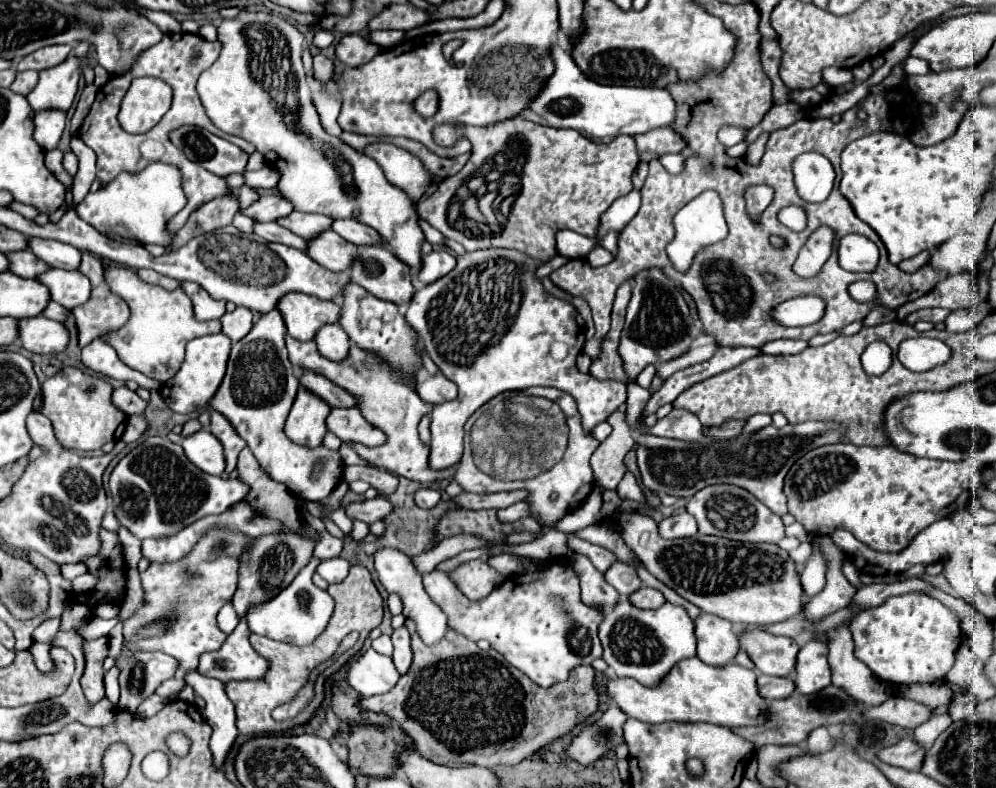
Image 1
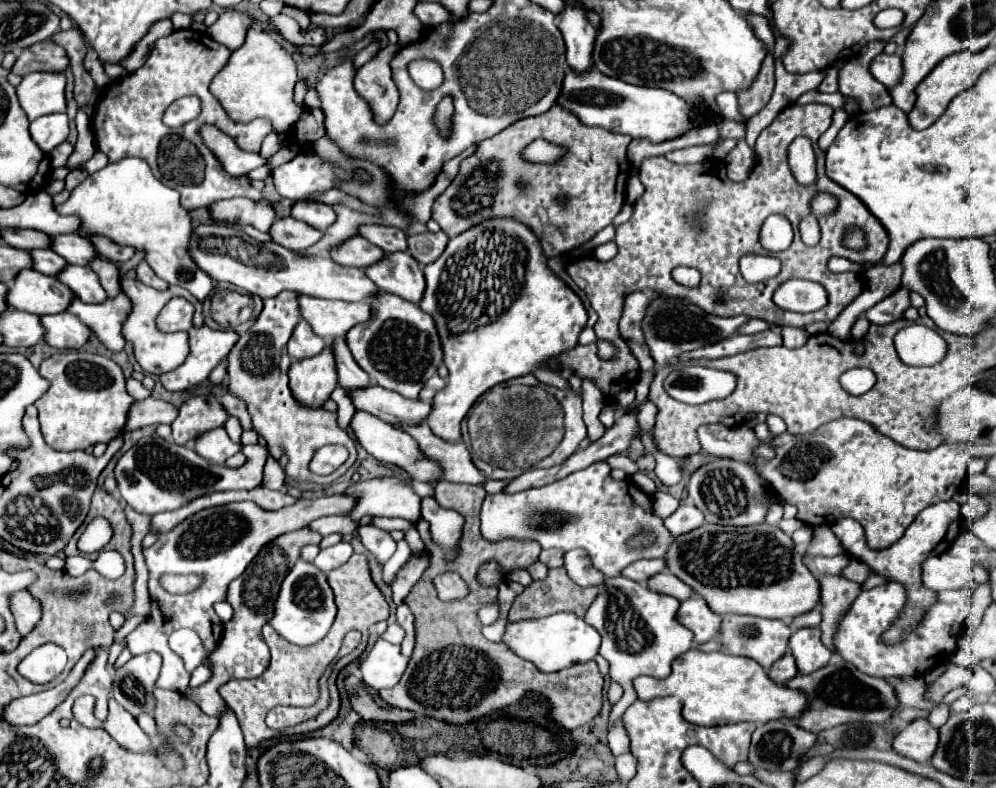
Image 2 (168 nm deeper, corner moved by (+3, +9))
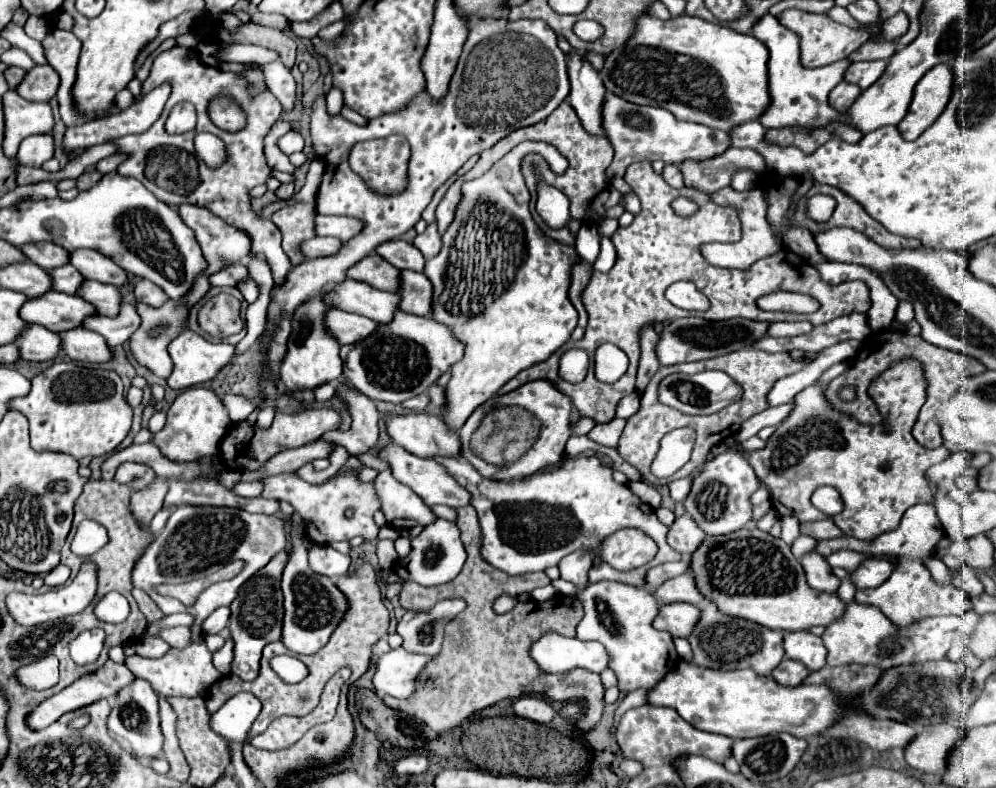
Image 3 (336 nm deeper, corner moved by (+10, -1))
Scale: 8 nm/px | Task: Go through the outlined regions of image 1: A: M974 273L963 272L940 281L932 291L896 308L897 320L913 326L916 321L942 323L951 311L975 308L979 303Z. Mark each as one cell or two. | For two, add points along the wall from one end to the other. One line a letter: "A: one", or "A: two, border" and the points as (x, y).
A: two, border (950, 312), (943, 307), (924, 307), (914, 310), (905, 321)

